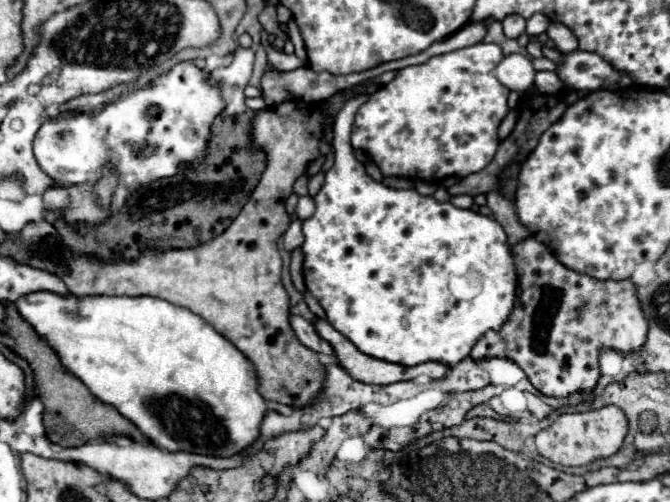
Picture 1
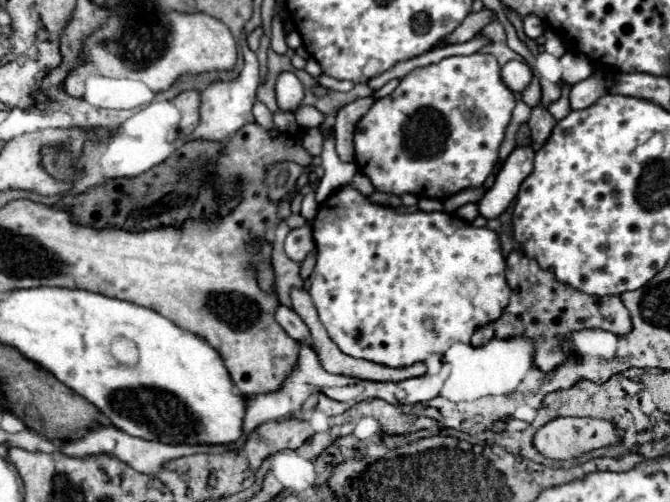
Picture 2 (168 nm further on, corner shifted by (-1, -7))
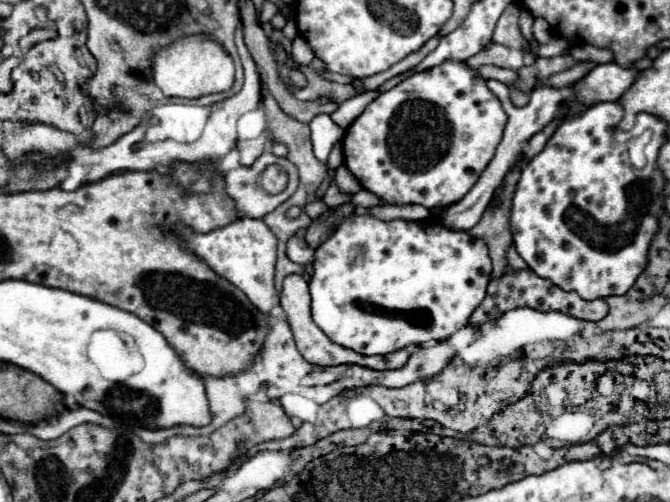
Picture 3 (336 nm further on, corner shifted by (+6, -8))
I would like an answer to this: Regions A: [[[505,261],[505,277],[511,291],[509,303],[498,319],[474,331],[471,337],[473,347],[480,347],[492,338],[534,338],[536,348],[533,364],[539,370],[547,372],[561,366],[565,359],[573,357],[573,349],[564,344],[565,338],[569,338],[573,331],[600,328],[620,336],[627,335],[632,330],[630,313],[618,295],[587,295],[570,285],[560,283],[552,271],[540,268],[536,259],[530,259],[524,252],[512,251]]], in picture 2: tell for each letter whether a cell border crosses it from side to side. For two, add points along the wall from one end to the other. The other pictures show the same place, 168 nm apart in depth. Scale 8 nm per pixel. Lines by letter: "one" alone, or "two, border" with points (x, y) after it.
A: one

